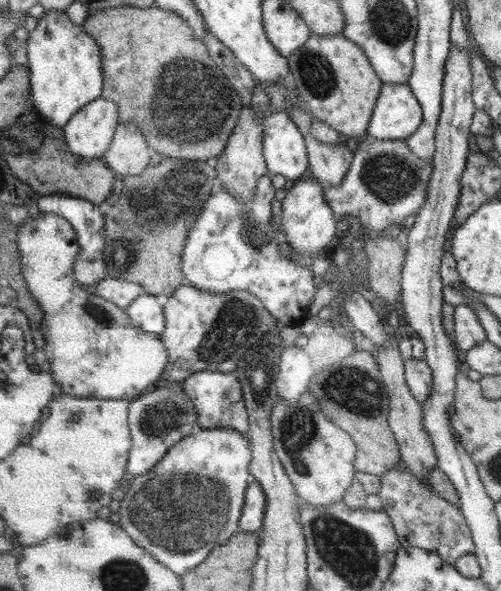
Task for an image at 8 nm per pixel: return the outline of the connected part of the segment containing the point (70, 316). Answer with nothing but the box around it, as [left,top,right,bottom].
[17,211,170,402]

